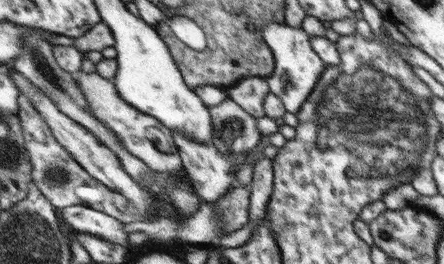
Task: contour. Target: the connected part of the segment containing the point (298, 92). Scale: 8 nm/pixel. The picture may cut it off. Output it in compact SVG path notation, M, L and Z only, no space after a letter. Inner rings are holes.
M272 23L264 25L262 35L275 57L275 73L266 78L266 82L270 83L271 93L284 104L285 111L296 114L316 89L326 65L311 46L311 36L302 28Z

